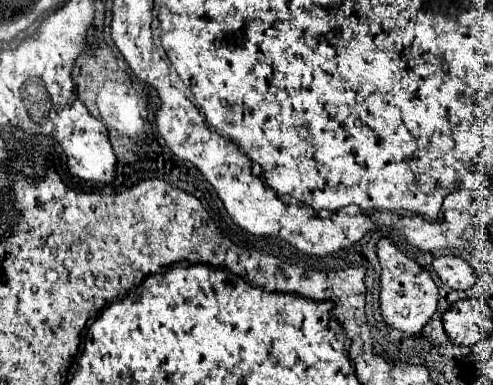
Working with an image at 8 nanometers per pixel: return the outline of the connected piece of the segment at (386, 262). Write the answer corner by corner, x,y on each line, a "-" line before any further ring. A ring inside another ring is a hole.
384,237
378,241
378,259
382,265
382,277
380,277
380,307
384,321
392,325
398,331
404,331
408,335
418,333
424,323
436,313
438,307
438,287
432,281
430,273
422,269
416,261
408,259
404,253
396,249
396,245

